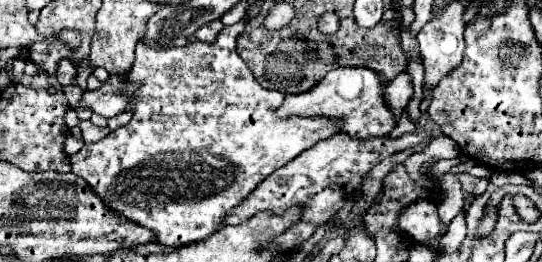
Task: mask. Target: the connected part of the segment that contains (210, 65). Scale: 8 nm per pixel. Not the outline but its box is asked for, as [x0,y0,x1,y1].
[70,20,336,246]

